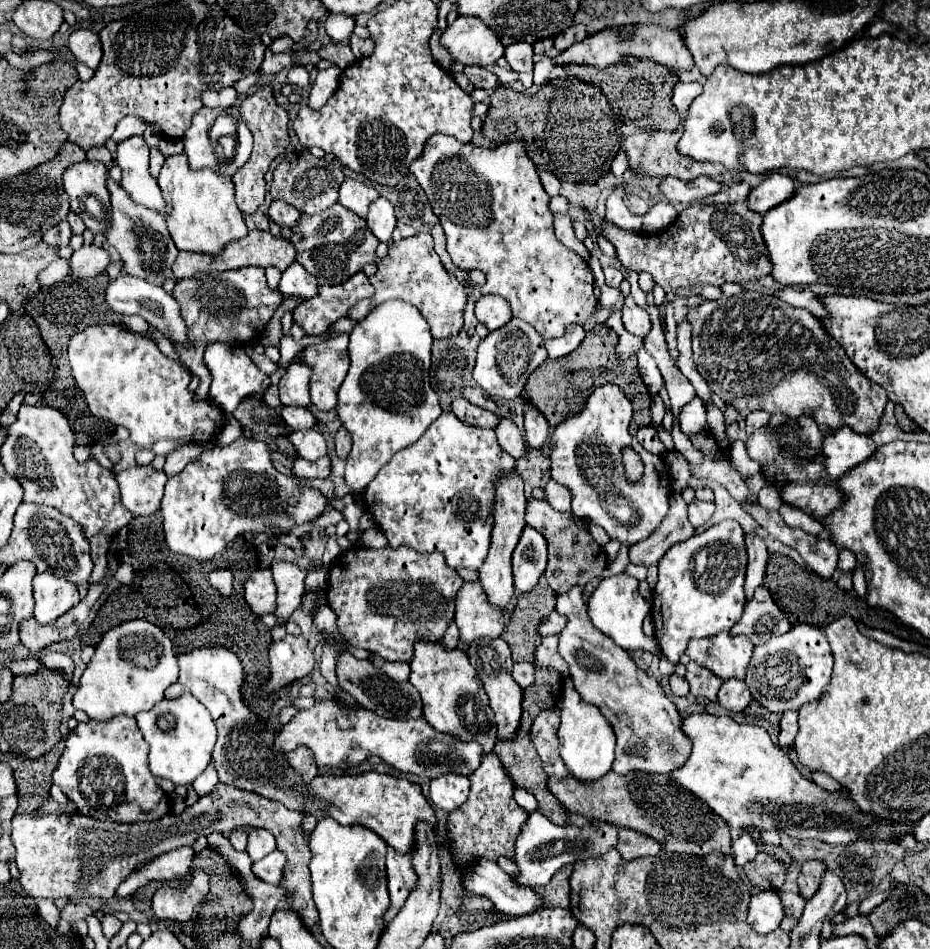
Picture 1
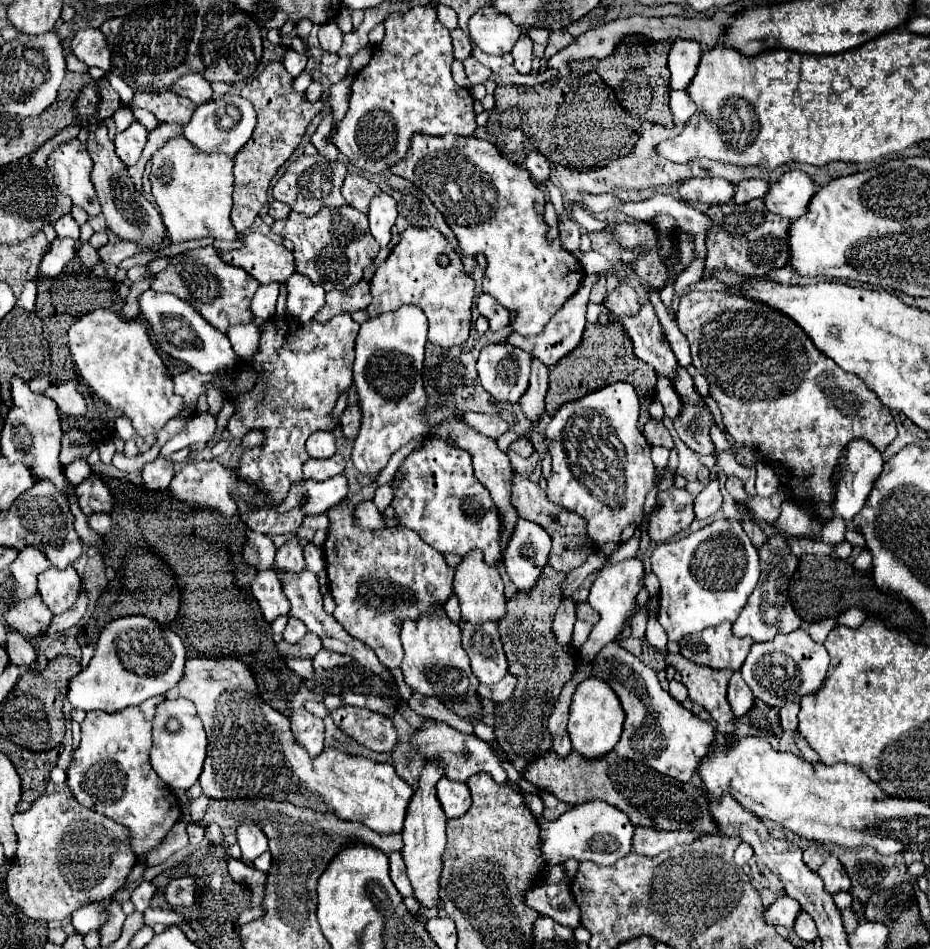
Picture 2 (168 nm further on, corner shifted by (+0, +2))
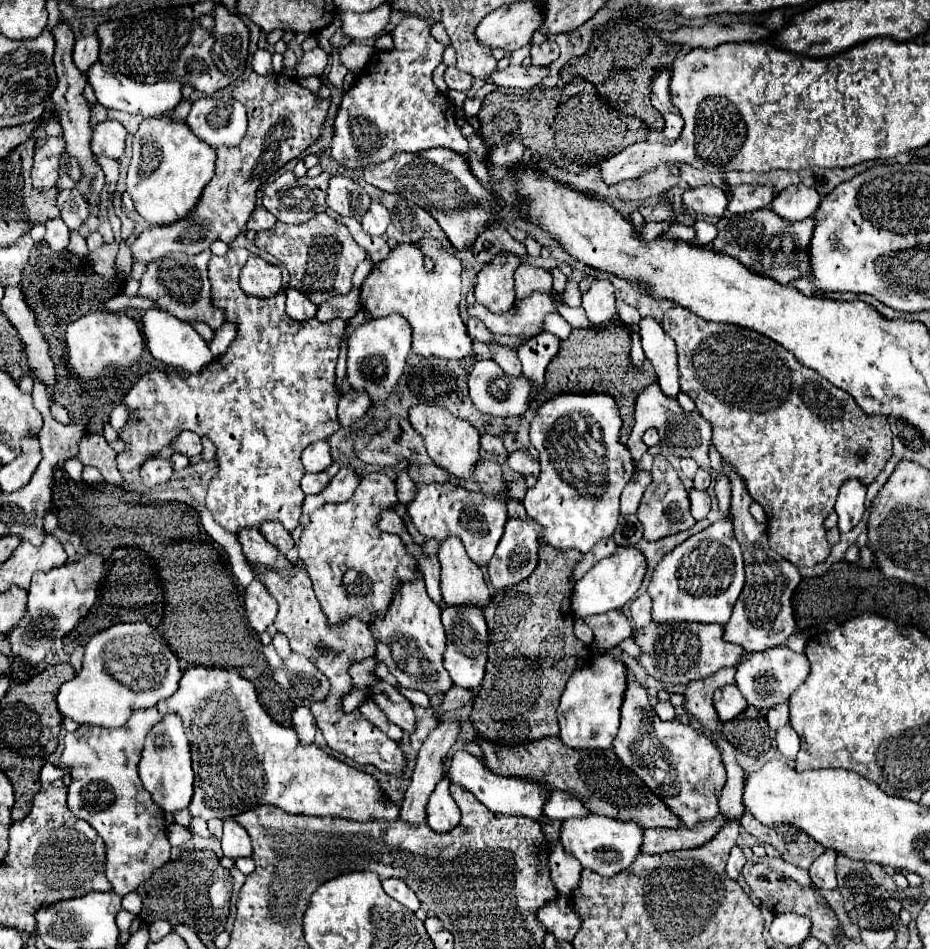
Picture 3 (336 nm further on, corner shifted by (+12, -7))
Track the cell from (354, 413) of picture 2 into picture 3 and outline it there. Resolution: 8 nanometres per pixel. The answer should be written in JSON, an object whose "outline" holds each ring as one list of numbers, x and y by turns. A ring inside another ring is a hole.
{"outline":[[346,392,340,398,338,404,338,418,342,426,350,426,354,424,358,418,362,418,366,414,366,410,370,408,370,396,366,396,366,392]]}

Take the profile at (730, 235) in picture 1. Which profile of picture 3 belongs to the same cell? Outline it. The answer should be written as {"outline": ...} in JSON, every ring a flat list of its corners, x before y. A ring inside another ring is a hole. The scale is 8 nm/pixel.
{"outline":[[756,210,738,216,724,216,718,222,718,236,714,240,714,250,736,258,748,270,768,276,780,284,790,284,796,278,810,278,810,236,814,232,814,220,806,218,800,222,780,220,780,216,770,210]]}

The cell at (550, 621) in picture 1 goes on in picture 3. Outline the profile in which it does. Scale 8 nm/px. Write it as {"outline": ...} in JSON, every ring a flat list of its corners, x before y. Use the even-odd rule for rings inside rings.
{"outline":[[610,610,606,614,588,616,586,622,594,630,594,638,606,642,606,646,600,646,600,650,606,650,606,652,610,652,622,640,632,636,632,626,628,618,622,614,622,610]]}

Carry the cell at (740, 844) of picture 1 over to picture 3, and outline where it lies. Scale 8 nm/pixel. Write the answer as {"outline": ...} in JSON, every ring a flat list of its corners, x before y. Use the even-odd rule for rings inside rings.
{"outline":[[738,846,732,848,730,852,730,858,728,858,728,864,726,864,726,874,732,878,732,880,738,880,738,876,742,874,742,868,746,864,746,858,742,854,742,850]]}

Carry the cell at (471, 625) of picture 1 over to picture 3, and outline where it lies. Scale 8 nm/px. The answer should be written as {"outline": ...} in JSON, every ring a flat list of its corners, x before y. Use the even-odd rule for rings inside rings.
{"outline":[[448,536,438,550,438,560,440,560,440,590,442,590,442,600,444,604,480,604,486,606,490,602,490,592,484,584,482,572,478,564,474,564,466,550,462,548,462,540,456,536]]}

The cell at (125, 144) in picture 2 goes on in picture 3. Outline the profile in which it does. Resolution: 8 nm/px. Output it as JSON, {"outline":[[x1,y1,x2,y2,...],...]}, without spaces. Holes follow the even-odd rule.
{"outline":[[104,120,92,128,90,148,94,154,104,154,108,158,122,158,126,128,118,120]]}

